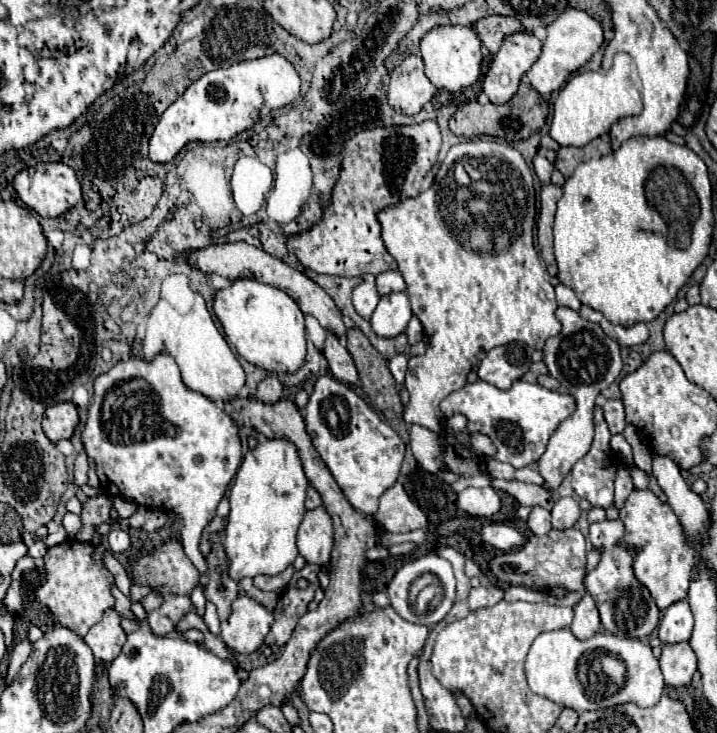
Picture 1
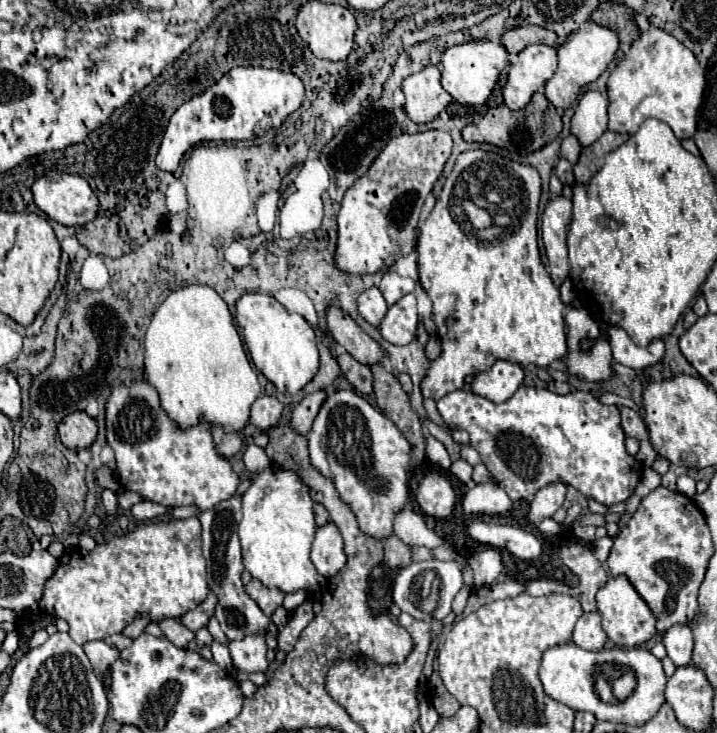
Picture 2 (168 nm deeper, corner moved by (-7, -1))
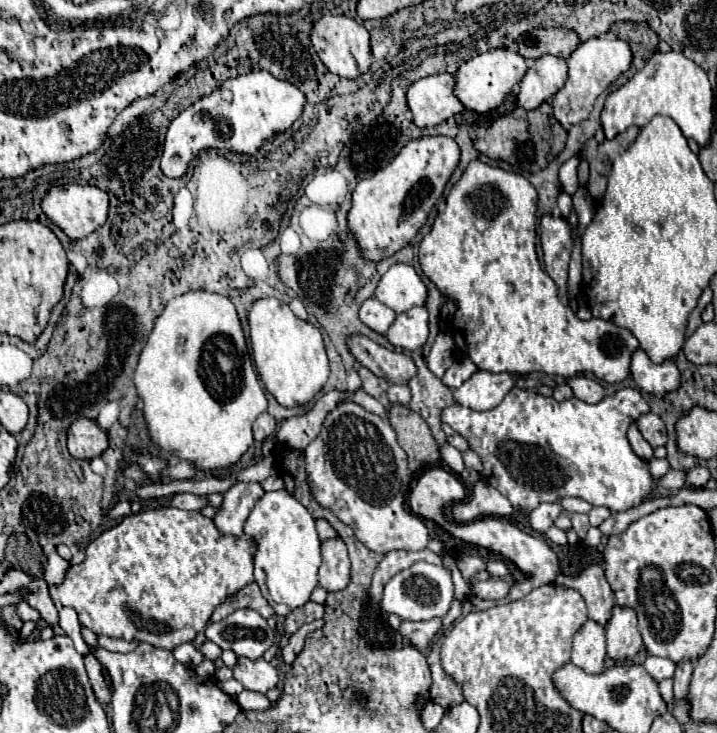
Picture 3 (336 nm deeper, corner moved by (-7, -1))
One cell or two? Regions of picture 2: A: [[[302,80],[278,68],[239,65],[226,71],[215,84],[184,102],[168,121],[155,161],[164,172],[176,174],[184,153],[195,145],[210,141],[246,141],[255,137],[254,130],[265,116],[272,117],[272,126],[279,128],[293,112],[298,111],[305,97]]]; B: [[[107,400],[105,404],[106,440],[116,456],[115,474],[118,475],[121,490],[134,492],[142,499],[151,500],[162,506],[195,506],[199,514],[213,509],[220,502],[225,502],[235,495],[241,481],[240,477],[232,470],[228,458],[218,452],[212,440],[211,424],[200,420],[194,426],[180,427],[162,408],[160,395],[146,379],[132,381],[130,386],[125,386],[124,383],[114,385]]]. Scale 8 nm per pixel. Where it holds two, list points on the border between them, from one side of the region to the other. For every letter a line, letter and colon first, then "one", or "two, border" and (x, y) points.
A: one
B: one

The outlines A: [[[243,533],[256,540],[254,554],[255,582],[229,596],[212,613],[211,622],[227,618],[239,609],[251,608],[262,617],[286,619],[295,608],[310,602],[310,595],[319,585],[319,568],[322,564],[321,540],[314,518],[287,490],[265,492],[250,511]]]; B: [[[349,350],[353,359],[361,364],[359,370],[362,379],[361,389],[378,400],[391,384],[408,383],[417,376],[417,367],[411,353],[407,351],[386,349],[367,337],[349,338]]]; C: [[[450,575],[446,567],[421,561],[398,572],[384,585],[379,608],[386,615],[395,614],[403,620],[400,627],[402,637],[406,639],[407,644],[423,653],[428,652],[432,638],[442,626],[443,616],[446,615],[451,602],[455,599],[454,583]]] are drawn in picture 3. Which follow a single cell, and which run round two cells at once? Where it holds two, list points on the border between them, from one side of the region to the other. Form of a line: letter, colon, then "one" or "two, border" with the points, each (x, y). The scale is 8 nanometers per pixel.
A: two, border (255, 580), (265, 599), (276, 617)
B: two, border (362, 367), (367, 367), (376, 375), (383, 377), (390, 385)
C: two, border (441, 619), (438, 616), (434, 616), (424, 621), (403, 621)

